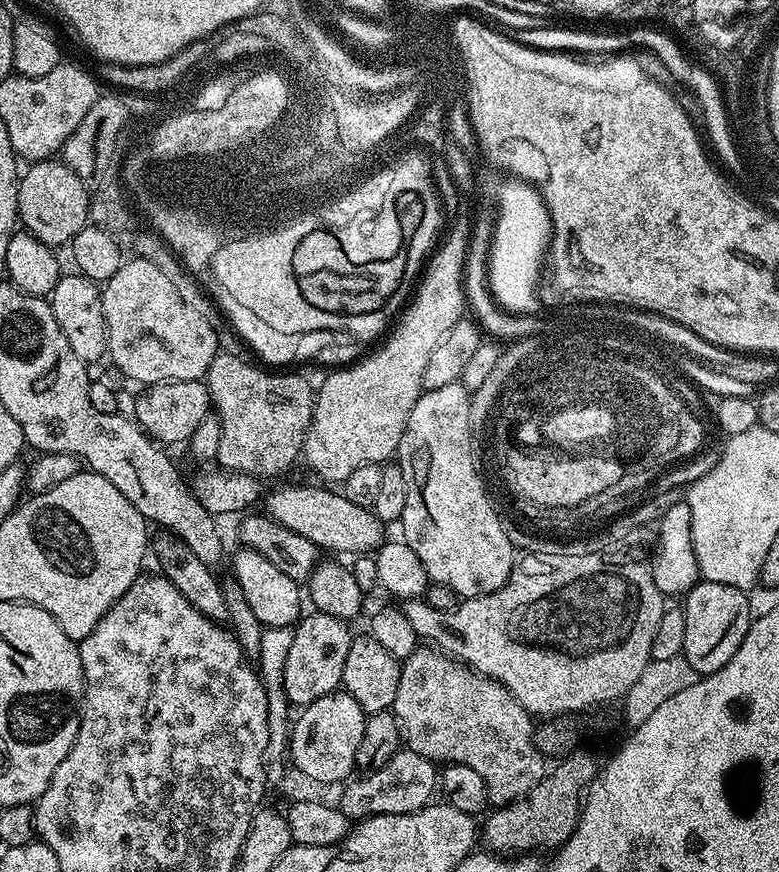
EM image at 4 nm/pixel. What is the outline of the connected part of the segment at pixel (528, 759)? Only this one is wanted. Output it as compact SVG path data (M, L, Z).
M417 646L414 654L407 656L400 666L400 677L398 678L398 694L394 694L394 702L392 703L391 713L396 717L401 729L403 739L406 741L407 751L414 754L422 754L422 758L433 762L443 762L444 764L461 764L462 766L470 766L470 770L474 770L482 778L482 782L486 782L486 790L488 791L488 802L492 806L503 806L513 804L518 798L522 798L526 794L530 794L530 790L534 790L534 786L538 786L538 782L546 774L544 761L546 756L537 748L536 738L534 735L534 718L525 710L517 700L510 694L510 690L506 690L494 680L473 672L471 668L465 666L461 661L453 658L451 655L445 654L443 651L437 650L432 646Z

